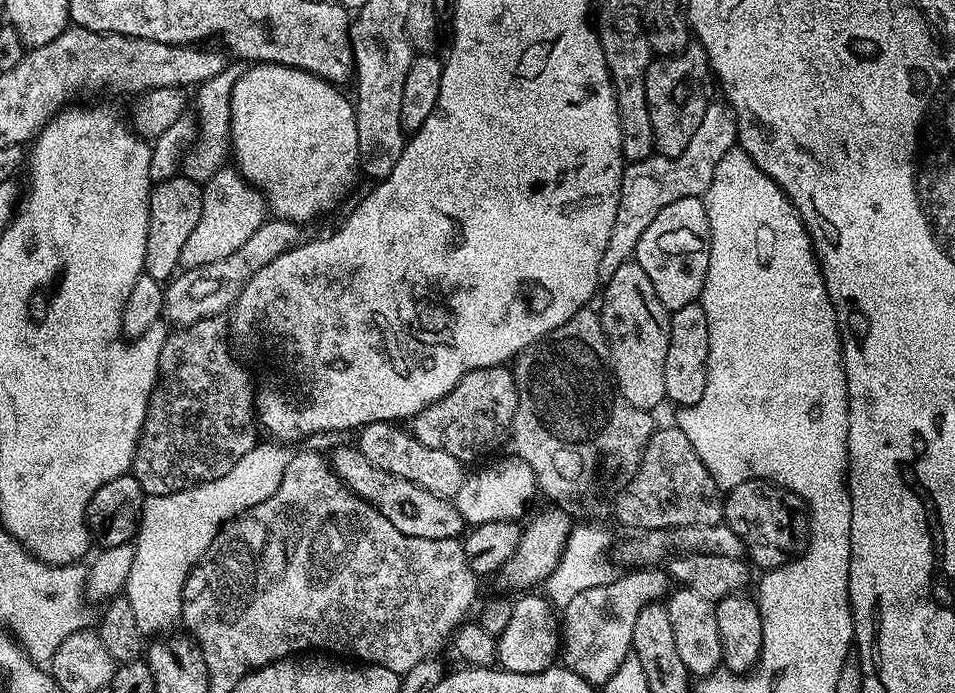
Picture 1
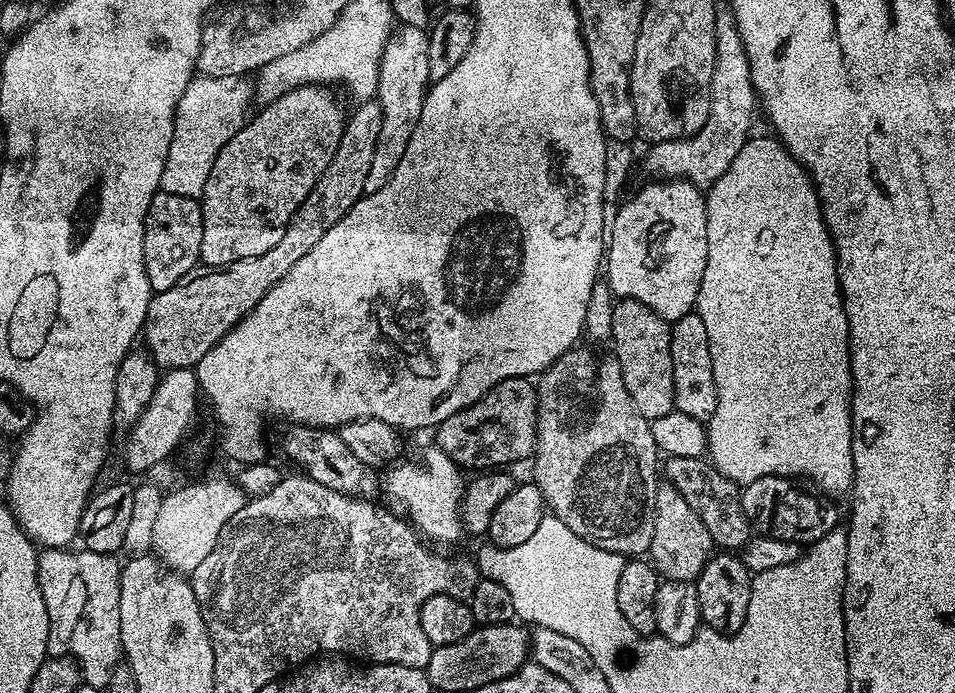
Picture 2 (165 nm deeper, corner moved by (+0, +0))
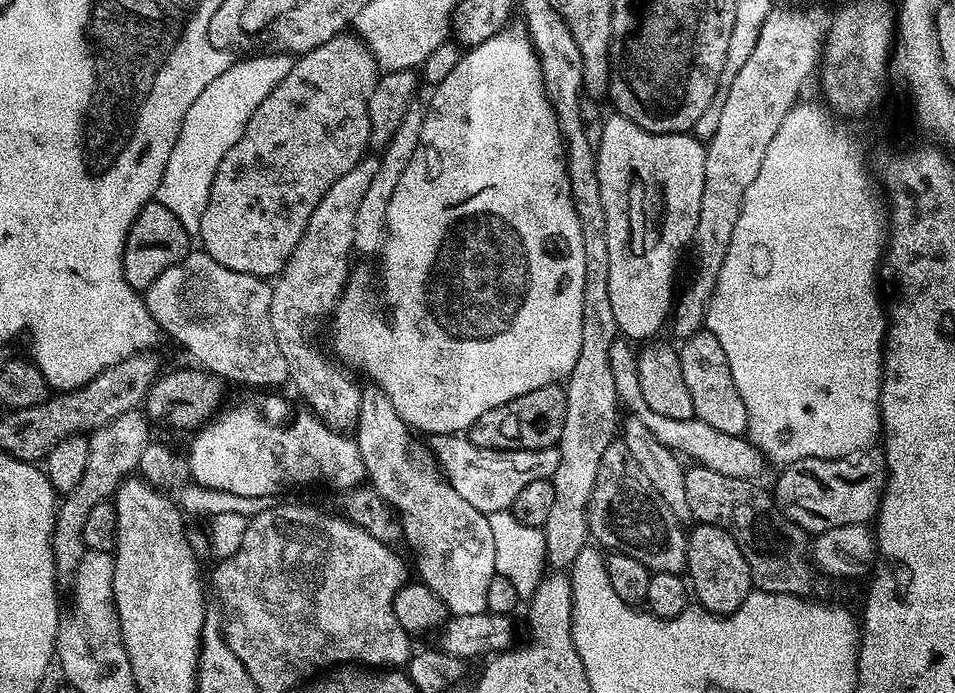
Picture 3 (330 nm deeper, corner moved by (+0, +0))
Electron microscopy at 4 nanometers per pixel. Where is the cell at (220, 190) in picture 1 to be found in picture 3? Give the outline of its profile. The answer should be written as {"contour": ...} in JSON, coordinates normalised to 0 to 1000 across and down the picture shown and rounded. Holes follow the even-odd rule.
{"contour":[[[364,51],[351,52],[346,61],[337,61],[337,66],[317,76],[308,101],[274,141],[262,176],[258,176],[253,199],[237,216],[228,251],[224,251],[216,309],[212,309],[207,336],[207,345],[214,351],[210,352],[213,362],[224,372],[224,378],[263,398],[292,398],[308,367],[320,332],[320,320],[325,320],[325,309],[329,309],[329,297],[337,291],[337,280],[341,280],[341,274],[346,274],[346,268],[350,268],[350,263],[381,229],[386,218],[390,183],[385,149],[400,104],[394,97],[392,78],[376,51]]]}

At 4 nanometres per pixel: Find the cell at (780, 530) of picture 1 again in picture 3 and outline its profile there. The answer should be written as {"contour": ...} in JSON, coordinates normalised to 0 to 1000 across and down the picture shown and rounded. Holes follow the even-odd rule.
{"contour":[[[920,645],[904,646],[882,664],[844,661],[816,677],[810,720],[813,732],[841,768],[853,771],[873,759],[909,756],[916,746],[926,703],[930,700],[930,674]]]}

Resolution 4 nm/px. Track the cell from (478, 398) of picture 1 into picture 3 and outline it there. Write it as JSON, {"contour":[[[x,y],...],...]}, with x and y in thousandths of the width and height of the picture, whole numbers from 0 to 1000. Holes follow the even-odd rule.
{"contour":[[[585,553],[573,554],[526,586],[517,586],[517,592],[509,592],[509,597],[505,597],[505,603],[494,612],[488,628],[493,641],[509,649],[568,649],[585,642],[592,609],[591,560]]]}

